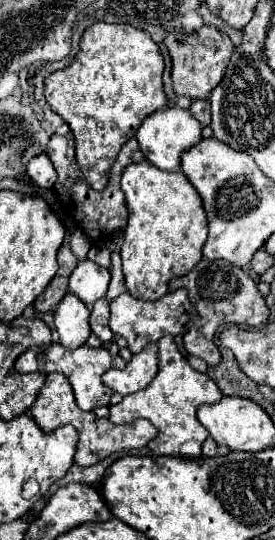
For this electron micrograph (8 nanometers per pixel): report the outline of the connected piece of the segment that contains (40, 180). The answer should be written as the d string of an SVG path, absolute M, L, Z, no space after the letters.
M45 153L37 155L35 159L31 159L31 163L27 163L27 175L37 187L53 189L55 185L55 167Z

